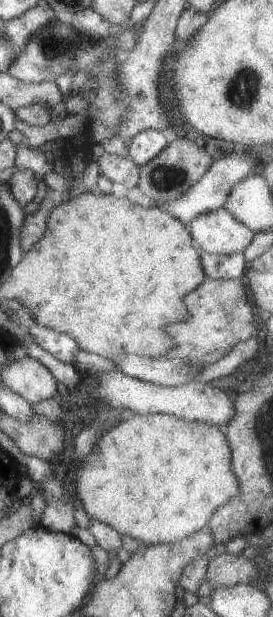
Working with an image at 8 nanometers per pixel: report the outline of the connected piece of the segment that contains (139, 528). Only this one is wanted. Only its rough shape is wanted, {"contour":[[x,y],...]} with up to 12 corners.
{"contour":[[133,414],[76,473],[84,513],[141,544],[239,490],[223,428]]}

